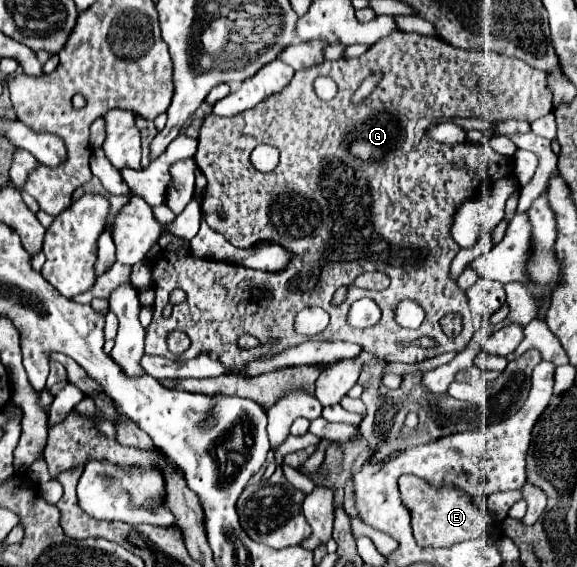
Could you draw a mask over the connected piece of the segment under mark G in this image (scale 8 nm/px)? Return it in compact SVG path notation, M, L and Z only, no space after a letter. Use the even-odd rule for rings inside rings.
M393 31L391 35L379 39L379 41L377 41L375 45L371 45L371 47L365 47L365 45L345 47L343 57L345 57L345 59L323 61L323 63L319 63L319 65L313 65L313 67L295 71L295 77L291 79L291 85L287 85L287 89L283 89L283 93L275 93L275 95L267 97L267 101L261 101L257 107L253 107L253 109L249 109L249 111L243 111L243 113L239 113L239 115L235 115L235 117L225 119L225 117L219 117L219 115L215 115L215 113L205 115L203 125L201 125L201 131L199 131L199 149L197 149L197 153L195 153L195 161L197 161L197 167L201 169L201 173L207 177L207 193L205 193L205 219L207 219L207 225L209 225L213 231L221 233L221 235L223 235L231 245L235 245L235 247L253 247L257 241L269 241L269 243L279 243L279 245L283 245L285 249L293 251L297 257L289 263L289 267L287 267L283 273L265 273L265 271L257 271L257 269L247 269L247 267L243 267L243 265L229 265L229 263L217 263L217 261L209 261L209 259L195 259L193 255L189 255L189 253L185 253L185 251L181 251L181 253L161 253L161 255L153 261L153 287L155 287L157 297L155 297L155 307L153 307L153 323L149 325L147 337L145 337L145 353L155 353L155 355L161 355L161 357L167 357L167 359L173 357L173 359L179 359L179 361L189 361L191 357L197 357L199 353L215 353L217 359L219 359L223 365L229 365L231 371L239 371L239 369L243 369L243 365L247 365L247 361L255 361L255 357L274 355L280 353L284 349L289 349L291 345L301 345L303 341L309 341L307 337L301 337L301 335L295 333L295 329L293 329L293 319L295 319L295 315L297 315L299 309L311 307L311 305L319 305L319 307L323 307L323 309L331 315L331 325L327 325L327 329L325 329L321 335L313 337L311 341L355 341L355 343L361 343L363 349L373 351L373 353L385 357L387 361L415 363L415 361L423 361L423 359L435 357L435 355L439 355L439 353L461 351L461 349L469 343L469 339L473 337L473 325L463 325L463 331L461 331L457 337L447 337L447 335L443 333L439 321L441 321L445 315L449 315L449 313L455 312L464 316L461 312L466 311L467 315L469 315L469 303L467 303L467 297L457 289L455 281L449 279L449 267L451 267L451 261L453 261L453 257L455 257L457 251L459 251L459 245L457 245L455 239L451 237L451 221L453 221L453 217L455 217L457 203L463 203L463 201L471 199L471 197L477 193L477 159L475 159L475 157L479 157L479 155L477 155L477 153L451 153L453 149L449 149L449 147L439 147L439 149L437 149L437 145L431 143L431 141L427 139L427 129L431 127L433 119L437 119L437 117L480 117L481 119L485 119L485 121L491 121L491 123L495 123L495 121L505 121L505 119L523 119L523 121L529 121L529 123L531 123L531 121L535 121L535 119L539 119L539 117L543 117L543 115L547 115L547 113L551 111L551 99L553 99L553 93L551 93L551 89L549 89L549 83L547 83L547 71L541 71L541 69L535 69L535 67L529 69L529 67L525 65L525 61L519 61L517 57L501 57L501 55L496 54L495 51L492 51L492 59L491 53L489 53L488 60L488 54L481 50L463 51L463 49L457 49L457 47L451 47L451 45L443 43L439 37L427 37L427 35L405 33L405 31ZM375 71L381 73L381 81L379 81L379 85L373 89L373 93L369 95L369 99L367 99L363 105L359 105L359 107L349 105L349 99L351 99L353 91L357 89L357 85L361 85L363 79L369 77L369 75L373 75ZM321 75L325 75L325 77L331 75L331 79L333 79L333 81L337 83L337 87L339 87L335 99L331 99L331 101L321 101L321 99L315 95L315 91L313 91L313 81L315 81L317 77L321 77ZM261 143L275 145L275 147L279 149L279 153L281 153L279 165L277 165L273 171L269 171L269 173L257 171L257 169L253 167L253 163L249 161L251 151L253 151L257 145L261 145ZM457 159L465 159L465 169L461 169L461 171L451 169L451 163L457 161ZM437 209L439 209L439 229L437 229L437 221L435 221ZM367 271L381 271L381 273L389 275L391 285L389 285L385 291L365 291L365 289L355 287L355 279L357 279L361 273L367 273ZM177 287L183 289L183 291L187 293L187 301L181 303L181 305L175 305L171 317L165 319L165 317L163 317L163 309L165 309L165 305L167 305L167 295L169 295L173 289L177 289ZM339 287L347 287L347 299L345 299L343 303L339 303L339 305L333 305L331 299L333 299L333 295L335 295L335 291L337 291ZM361 297L371 297L371 299L381 307L381 311L383 311L381 325L377 325L377 327L373 327L373 329L351 329L351 327L345 323L349 305L351 305L353 301L361 299ZM403 299L417 301L417 303L423 307L423 311L425 311L425 321L423 321L423 325L421 325L419 329L415 329L415 331L413 331L413 329L403 329L403 327L397 329L397 323L395 323L395 309L397 309L397 305L399 305ZM169 329L181 329L181 331L187 333L189 339L191 339L191 347L189 347L183 355L179 355L179 357L175 357L175 355L167 349L165 339L167 339L167 331L169 331ZM245 333L257 337L260 342L259 347L253 347L253 349L241 349L237 341L239 341L239 337L245 335ZM421 337L431 337L431 339L435 341L435 347L419 347L419 345L415 345L415 341L421 339ZM272 339L274 340L274 343L272 345L266 345Z

